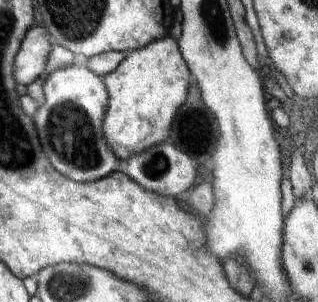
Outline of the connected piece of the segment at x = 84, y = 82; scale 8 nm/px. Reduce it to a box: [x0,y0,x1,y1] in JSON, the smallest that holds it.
[33,64,121,182]

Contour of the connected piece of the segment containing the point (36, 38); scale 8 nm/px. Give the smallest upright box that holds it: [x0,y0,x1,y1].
[15,26,52,86]

